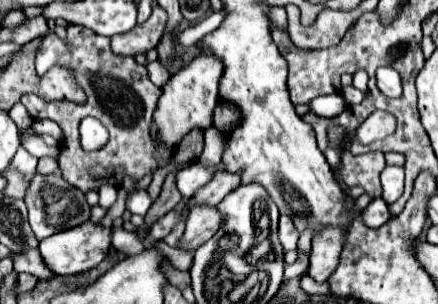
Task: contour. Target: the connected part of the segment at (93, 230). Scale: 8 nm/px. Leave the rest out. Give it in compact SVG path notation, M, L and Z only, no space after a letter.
M91 221L67 231L59 231L39 243L41 257L55 275L77 275L99 265L107 257L109 247L111 247L111 229L105 229Z

